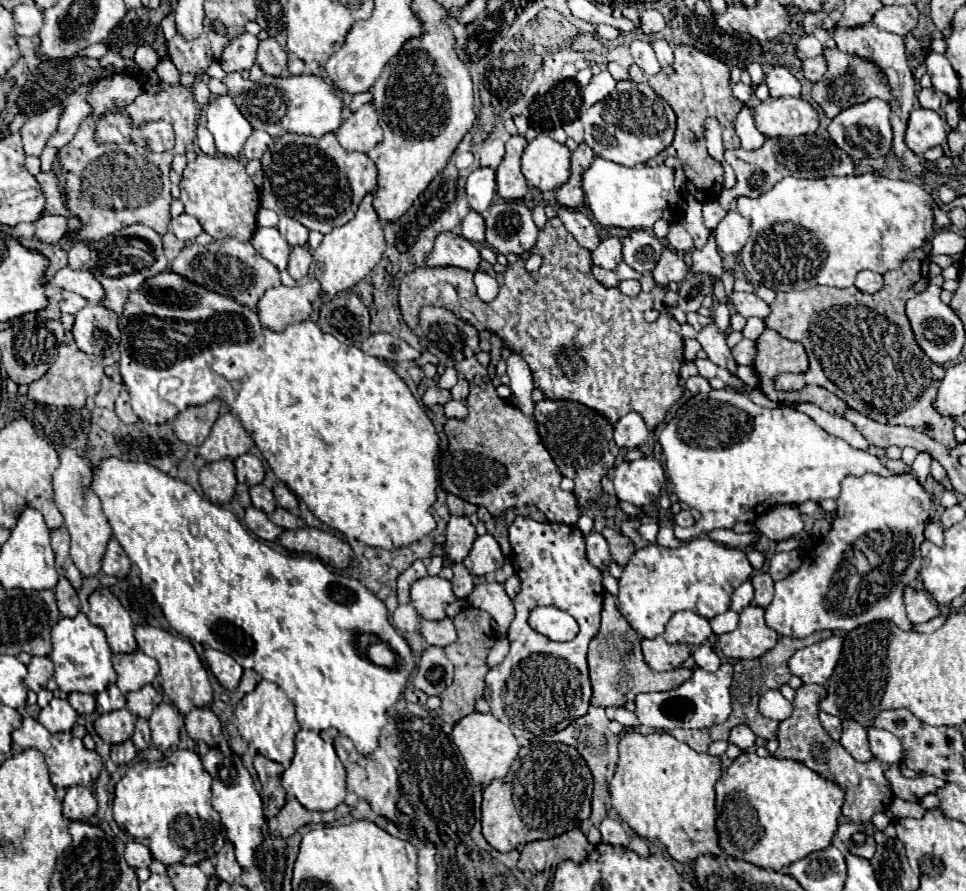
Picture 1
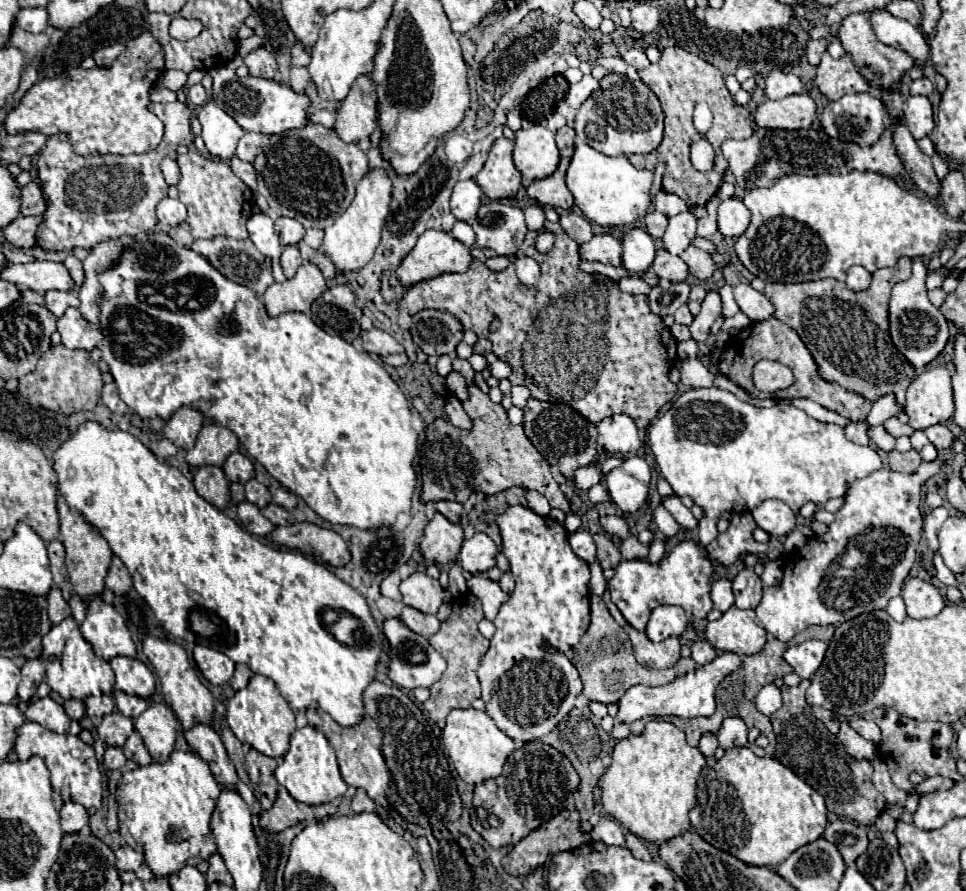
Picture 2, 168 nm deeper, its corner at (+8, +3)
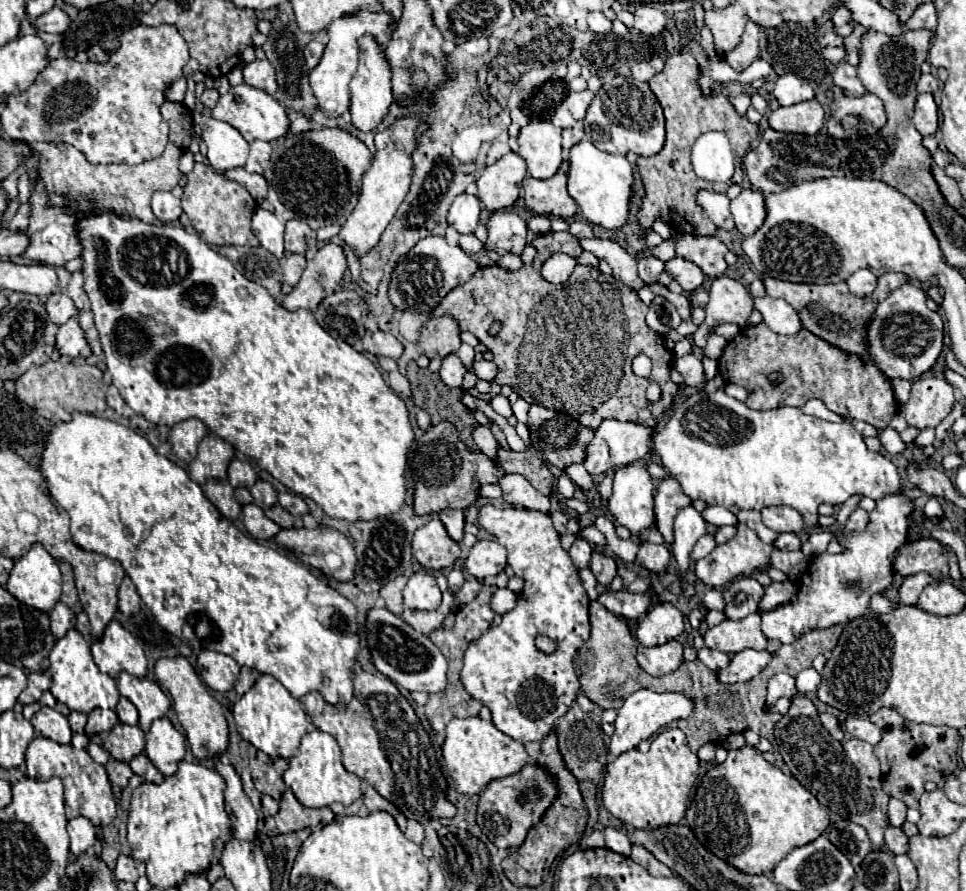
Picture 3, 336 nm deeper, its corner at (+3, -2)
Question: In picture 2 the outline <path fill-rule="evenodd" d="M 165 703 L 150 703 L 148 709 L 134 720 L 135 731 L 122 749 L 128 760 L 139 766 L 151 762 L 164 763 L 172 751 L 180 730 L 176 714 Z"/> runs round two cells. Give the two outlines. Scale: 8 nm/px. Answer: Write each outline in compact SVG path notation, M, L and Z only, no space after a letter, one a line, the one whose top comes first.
M150 703L148 709L134 720L144 746L150 752L153 762L164 763L172 751L180 730L176 714L165 703Z
M138 730L132 732L132 735L126 739L124 745L122 746L124 750L124 756L127 757L128 760L135 761L139 766L149 765L153 762L153 759L144 746L144 742Z

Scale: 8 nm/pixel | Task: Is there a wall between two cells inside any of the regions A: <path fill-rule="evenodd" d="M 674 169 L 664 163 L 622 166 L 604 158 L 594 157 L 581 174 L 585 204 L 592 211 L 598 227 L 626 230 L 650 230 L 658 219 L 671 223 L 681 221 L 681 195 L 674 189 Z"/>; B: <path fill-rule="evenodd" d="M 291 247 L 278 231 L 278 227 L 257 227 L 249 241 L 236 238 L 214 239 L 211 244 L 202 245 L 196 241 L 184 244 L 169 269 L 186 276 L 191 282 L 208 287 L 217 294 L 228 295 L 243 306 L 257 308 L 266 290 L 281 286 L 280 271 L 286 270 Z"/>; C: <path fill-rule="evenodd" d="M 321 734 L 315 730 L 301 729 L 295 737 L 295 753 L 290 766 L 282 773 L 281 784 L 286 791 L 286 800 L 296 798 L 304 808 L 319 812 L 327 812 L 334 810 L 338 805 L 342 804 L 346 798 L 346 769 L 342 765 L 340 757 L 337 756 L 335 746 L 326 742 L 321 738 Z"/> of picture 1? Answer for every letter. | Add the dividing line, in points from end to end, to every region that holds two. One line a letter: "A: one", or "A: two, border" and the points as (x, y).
A: one
B: two, border (249, 240), (251, 245), (279, 271)
C: one

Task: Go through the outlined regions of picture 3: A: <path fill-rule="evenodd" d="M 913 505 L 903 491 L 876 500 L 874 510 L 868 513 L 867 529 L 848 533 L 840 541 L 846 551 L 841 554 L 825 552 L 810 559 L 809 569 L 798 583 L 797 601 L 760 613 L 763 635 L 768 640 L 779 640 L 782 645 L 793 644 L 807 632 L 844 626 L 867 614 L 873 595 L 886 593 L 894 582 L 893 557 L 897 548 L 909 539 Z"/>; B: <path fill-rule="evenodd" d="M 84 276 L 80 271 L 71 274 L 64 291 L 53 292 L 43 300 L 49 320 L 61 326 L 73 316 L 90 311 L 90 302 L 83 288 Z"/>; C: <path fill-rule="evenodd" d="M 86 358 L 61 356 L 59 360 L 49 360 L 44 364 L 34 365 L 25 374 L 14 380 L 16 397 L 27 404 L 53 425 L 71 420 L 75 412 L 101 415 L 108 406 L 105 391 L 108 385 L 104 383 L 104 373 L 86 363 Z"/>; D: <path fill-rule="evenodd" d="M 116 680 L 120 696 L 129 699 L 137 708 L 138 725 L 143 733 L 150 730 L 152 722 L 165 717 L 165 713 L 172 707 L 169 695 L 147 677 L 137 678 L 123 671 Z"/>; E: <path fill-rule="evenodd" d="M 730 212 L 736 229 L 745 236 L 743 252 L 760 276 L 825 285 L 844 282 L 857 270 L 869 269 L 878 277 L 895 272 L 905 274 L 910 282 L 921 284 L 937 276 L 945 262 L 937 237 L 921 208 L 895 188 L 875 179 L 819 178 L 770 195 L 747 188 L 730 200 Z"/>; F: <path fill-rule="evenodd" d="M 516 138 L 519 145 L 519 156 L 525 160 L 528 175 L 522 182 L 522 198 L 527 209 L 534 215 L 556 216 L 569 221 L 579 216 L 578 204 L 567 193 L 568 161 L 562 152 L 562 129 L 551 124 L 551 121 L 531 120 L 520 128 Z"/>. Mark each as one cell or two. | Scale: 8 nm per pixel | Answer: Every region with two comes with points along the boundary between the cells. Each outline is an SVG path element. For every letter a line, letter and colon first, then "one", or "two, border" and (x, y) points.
A: one
B: two, border (64, 291), (72, 302), (78, 313)
C: one
D: one
E: two, border (766, 195), (764, 201), (766, 215), (764, 220), (753, 233), (745, 237)
F: two, border (563, 158), (556, 171), (549, 177), (540, 179), (530, 174), (528, 175)

